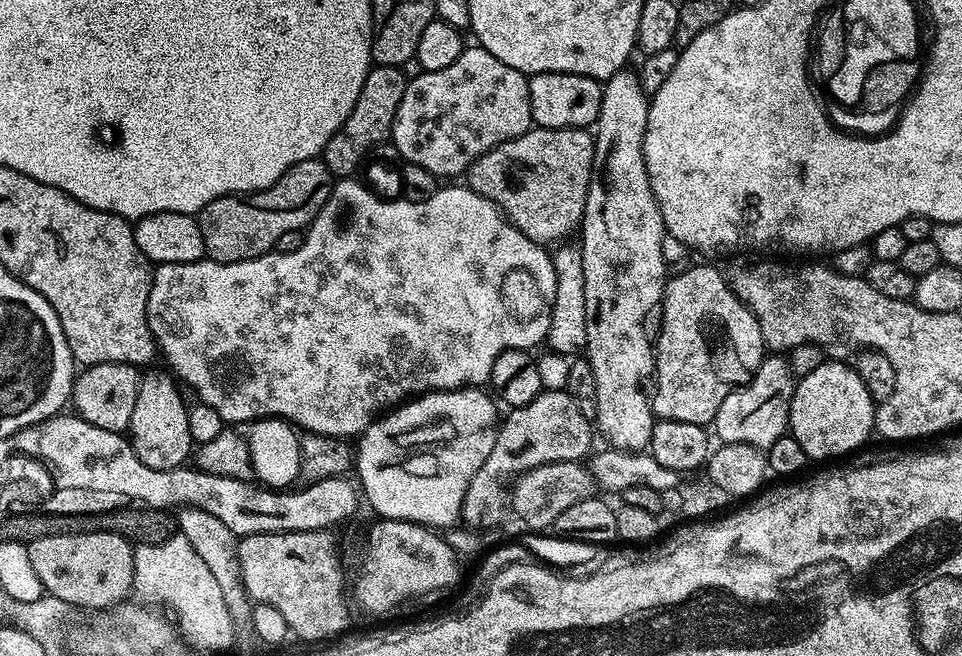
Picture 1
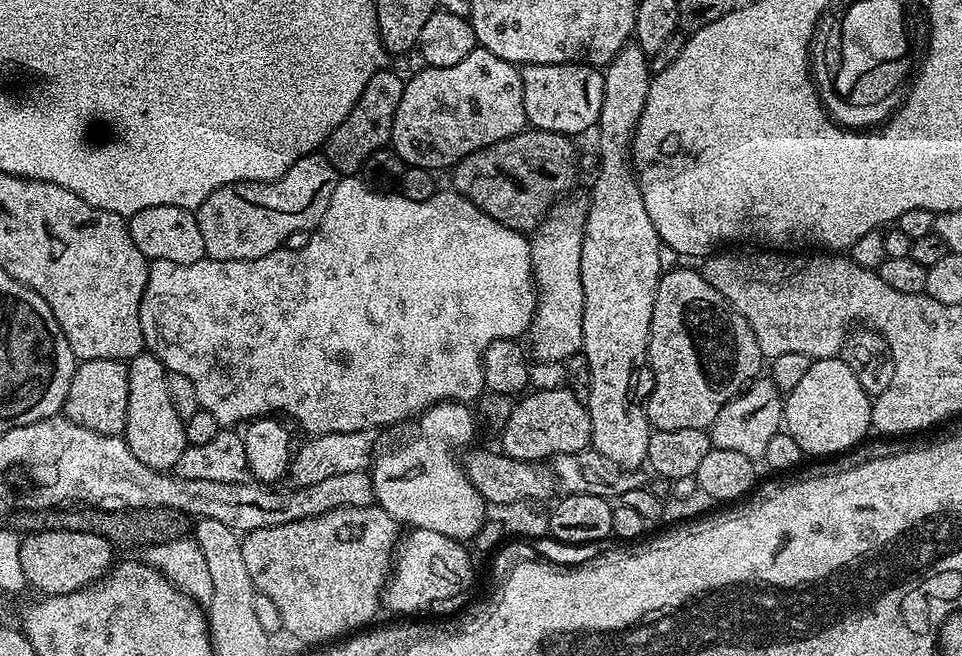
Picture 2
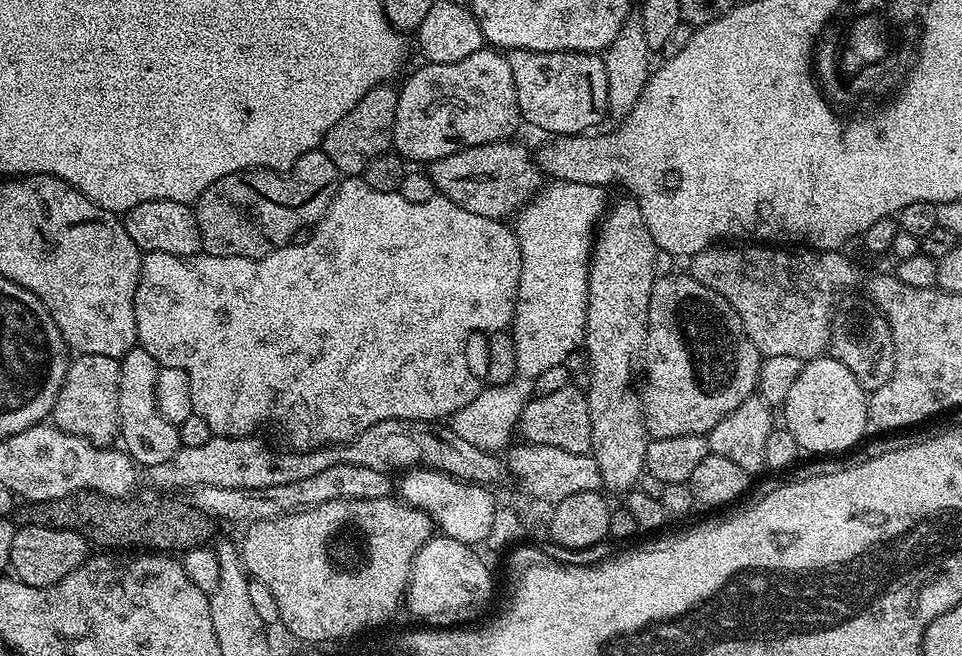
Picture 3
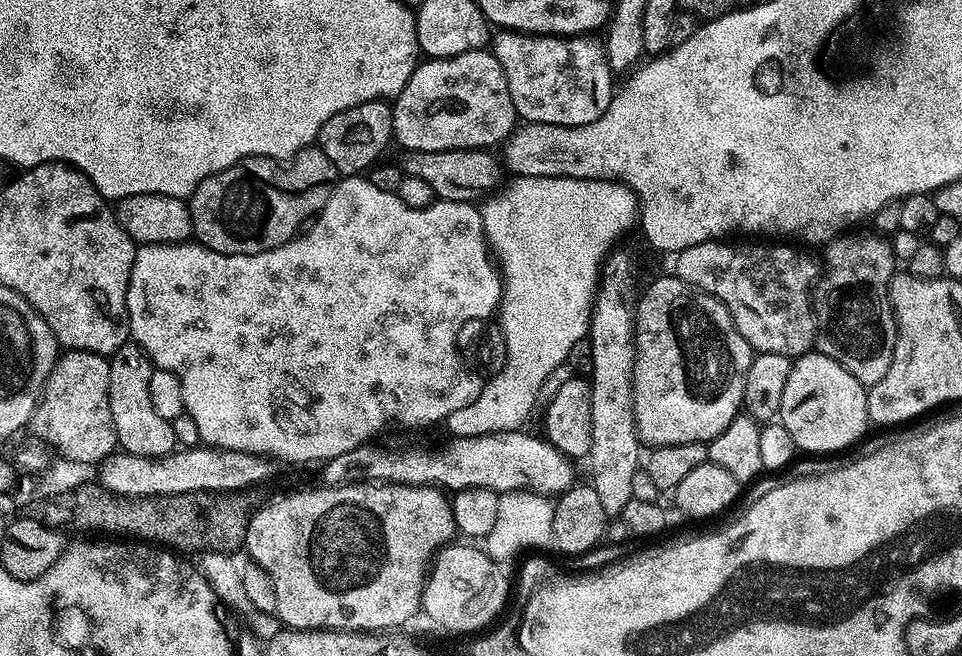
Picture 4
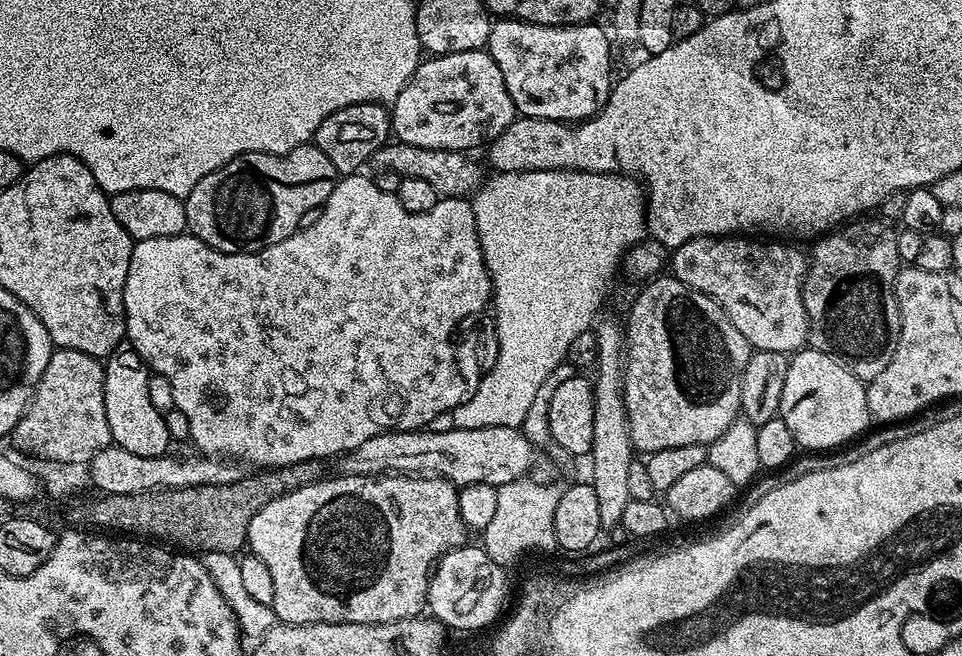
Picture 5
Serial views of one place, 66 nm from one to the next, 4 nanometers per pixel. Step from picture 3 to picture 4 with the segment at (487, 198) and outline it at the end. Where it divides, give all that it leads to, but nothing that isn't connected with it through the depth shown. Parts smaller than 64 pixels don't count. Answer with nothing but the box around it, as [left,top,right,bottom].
[402,148,506,204]

